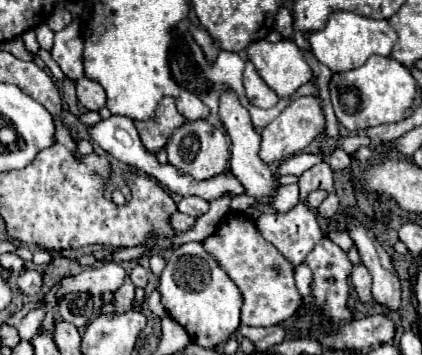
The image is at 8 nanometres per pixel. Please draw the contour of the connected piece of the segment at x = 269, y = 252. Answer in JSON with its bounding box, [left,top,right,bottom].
[204,212,302,326]

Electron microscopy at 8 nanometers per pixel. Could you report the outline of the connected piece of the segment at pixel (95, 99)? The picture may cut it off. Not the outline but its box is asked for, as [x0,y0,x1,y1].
[76,76,106,110]

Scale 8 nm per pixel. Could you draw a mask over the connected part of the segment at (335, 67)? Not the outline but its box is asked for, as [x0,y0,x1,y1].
[308,12,396,72]

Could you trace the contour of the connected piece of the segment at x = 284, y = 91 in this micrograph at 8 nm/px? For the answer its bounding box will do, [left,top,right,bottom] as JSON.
[246,40,312,98]

